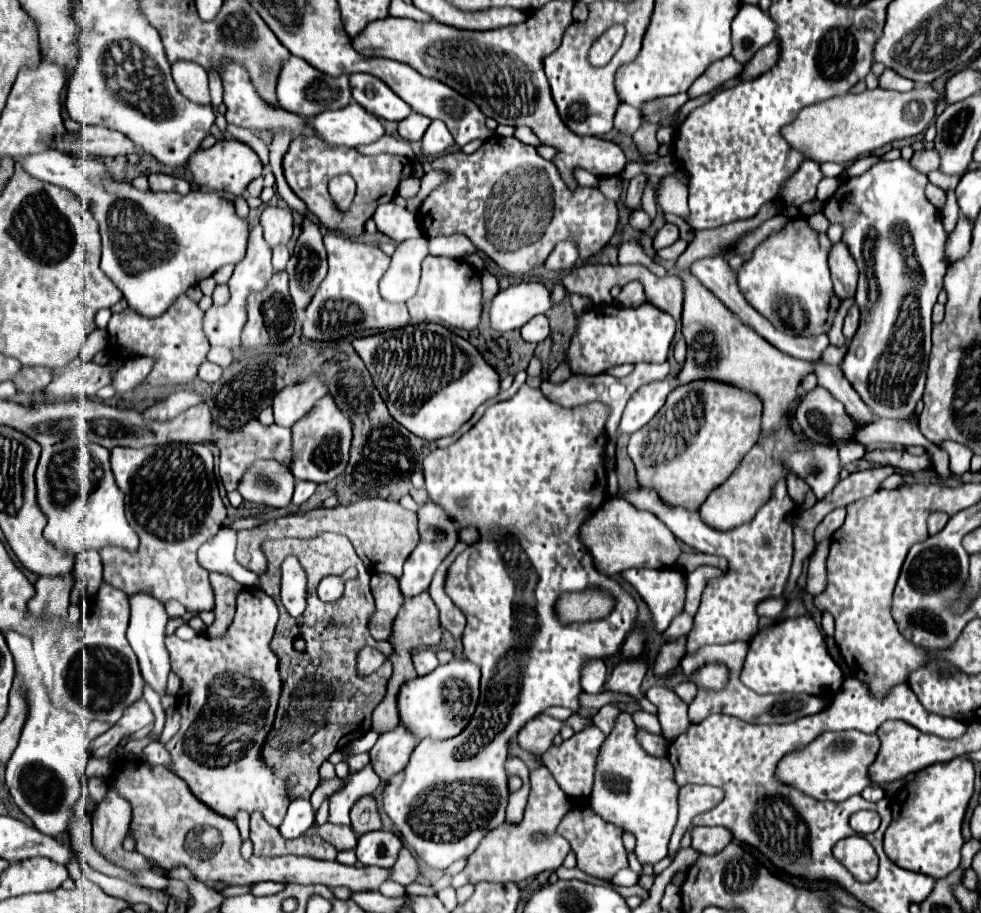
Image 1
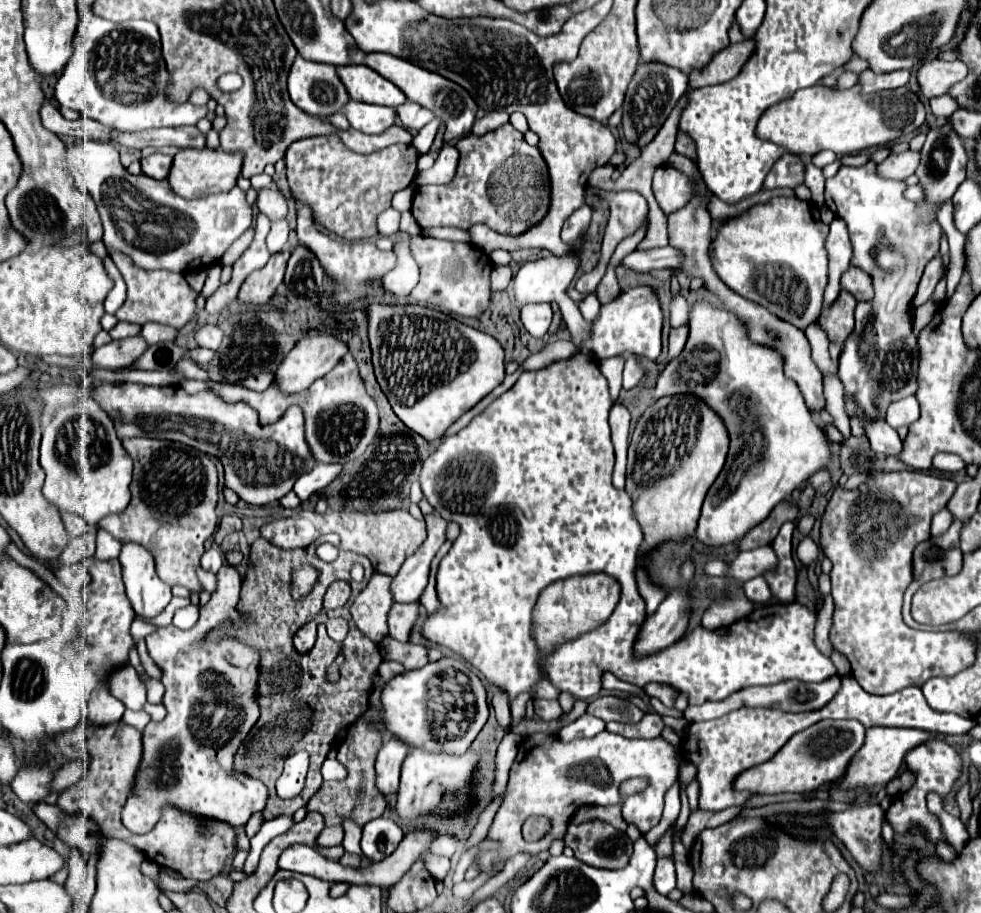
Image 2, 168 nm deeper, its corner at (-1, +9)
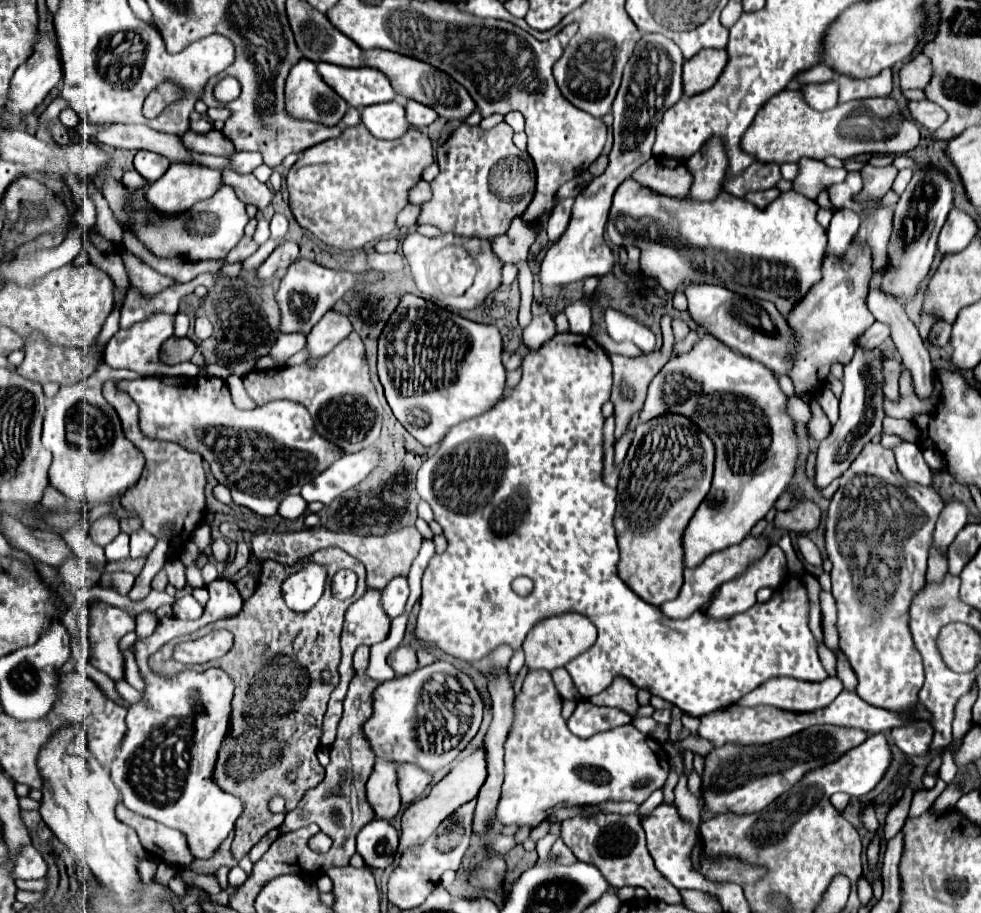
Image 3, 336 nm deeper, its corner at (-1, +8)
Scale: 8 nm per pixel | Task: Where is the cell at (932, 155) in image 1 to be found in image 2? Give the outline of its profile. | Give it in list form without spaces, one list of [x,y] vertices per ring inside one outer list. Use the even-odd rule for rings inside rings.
[[[907,149],[903,153],[889,155],[883,163],[879,163],[879,171],[883,171],[883,175],[889,175],[889,179],[907,179],[909,175],[915,173],[919,163],[921,153]]]

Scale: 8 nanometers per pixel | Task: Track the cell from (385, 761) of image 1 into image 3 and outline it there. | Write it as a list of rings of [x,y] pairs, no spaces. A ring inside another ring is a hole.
[[[377,760],[373,774],[367,782],[367,800],[375,812],[375,818],[391,820],[401,808],[397,790],[397,764]]]

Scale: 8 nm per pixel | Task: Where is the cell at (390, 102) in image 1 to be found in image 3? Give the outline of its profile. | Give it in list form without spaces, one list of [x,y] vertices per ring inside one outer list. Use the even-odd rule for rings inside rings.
[[[317,62],[317,74],[329,84],[349,106],[365,108],[379,102],[391,102],[395,92],[387,76],[373,68],[343,68]]]

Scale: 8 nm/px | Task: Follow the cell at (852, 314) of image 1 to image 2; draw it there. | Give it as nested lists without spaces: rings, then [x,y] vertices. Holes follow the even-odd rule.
[[[841,291],[839,299],[833,303],[833,307],[827,313],[821,313],[819,323],[827,331],[831,341],[845,341],[847,335],[853,331],[853,313],[855,313],[855,297],[847,291]]]

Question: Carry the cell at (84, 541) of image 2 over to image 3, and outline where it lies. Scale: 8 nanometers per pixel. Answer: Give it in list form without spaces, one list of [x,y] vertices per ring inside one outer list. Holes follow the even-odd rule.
[[[105,514],[91,526],[91,540],[99,546],[107,546],[107,540],[111,542],[119,534],[119,520],[113,514]]]

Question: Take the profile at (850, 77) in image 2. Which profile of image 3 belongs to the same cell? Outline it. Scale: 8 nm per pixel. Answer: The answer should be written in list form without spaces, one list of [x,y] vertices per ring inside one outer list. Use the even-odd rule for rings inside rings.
[[[825,82],[825,84],[805,84],[801,86],[803,100],[815,108],[815,110],[827,110],[837,104],[837,82]]]

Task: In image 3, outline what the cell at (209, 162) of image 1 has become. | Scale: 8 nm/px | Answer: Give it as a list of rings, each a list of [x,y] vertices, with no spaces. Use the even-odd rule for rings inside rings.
[[[171,164],[169,170],[155,182],[149,184],[145,198],[147,202],[165,216],[177,216],[179,212],[187,212],[195,202],[201,202],[205,198],[211,198],[213,192],[221,186],[221,172],[203,168],[197,164]]]

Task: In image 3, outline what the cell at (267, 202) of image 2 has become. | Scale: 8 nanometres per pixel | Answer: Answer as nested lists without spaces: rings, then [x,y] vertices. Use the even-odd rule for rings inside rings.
[[[223,170],[221,176],[223,176],[223,184],[233,186],[239,200],[243,200],[245,204],[255,204],[259,210],[271,204],[273,194],[253,174],[237,174],[235,170]]]

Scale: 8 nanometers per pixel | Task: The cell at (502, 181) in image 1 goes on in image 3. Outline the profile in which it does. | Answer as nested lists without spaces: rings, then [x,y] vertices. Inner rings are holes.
[[[507,122],[497,124],[491,130],[483,130],[481,126],[461,124],[453,130],[443,146],[437,148],[437,164],[439,176],[433,180],[433,198],[421,206],[419,224],[433,224],[441,232],[453,232],[459,236],[475,236],[475,238],[495,238],[507,232],[513,216],[527,210],[531,196],[535,192],[535,166],[527,152],[519,150],[513,144],[513,130]]]

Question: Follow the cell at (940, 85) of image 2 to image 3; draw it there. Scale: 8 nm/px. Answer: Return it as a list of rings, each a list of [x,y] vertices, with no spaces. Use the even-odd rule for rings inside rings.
[[[917,54],[913,60],[905,62],[899,70],[901,90],[907,90],[907,88],[921,88],[923,90],[929,80],[931,80],[931,62],[923,54]]]

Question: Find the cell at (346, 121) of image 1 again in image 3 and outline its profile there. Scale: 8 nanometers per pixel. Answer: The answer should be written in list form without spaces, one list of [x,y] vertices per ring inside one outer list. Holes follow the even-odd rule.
[[[397,100],[363,108],[361,122],[375,138],[383,138],[383,140],[401,138],[411,128],[411,124],[405,118],[405,108]]]

